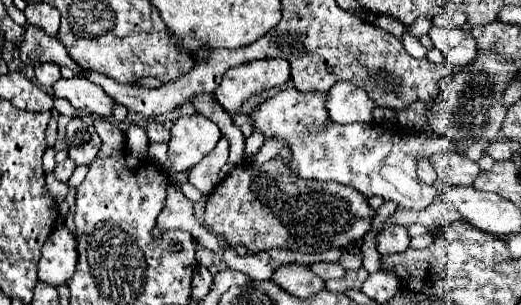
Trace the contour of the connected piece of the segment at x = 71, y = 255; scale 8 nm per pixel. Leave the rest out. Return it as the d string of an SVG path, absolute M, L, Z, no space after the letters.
M57 227L41 247L41 259L37 265L39 281L55 287L67 283L77 267L75 245L75 235L67 227Z

